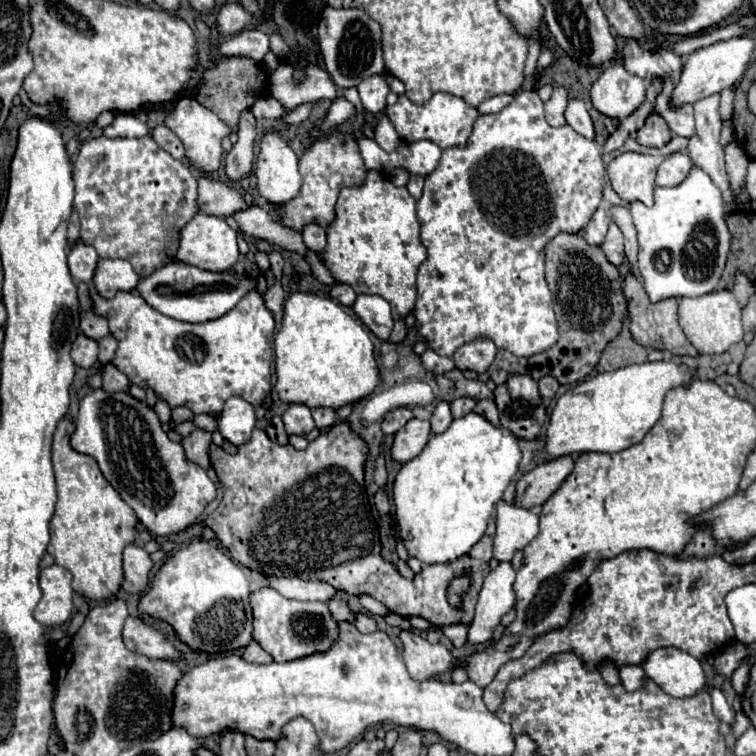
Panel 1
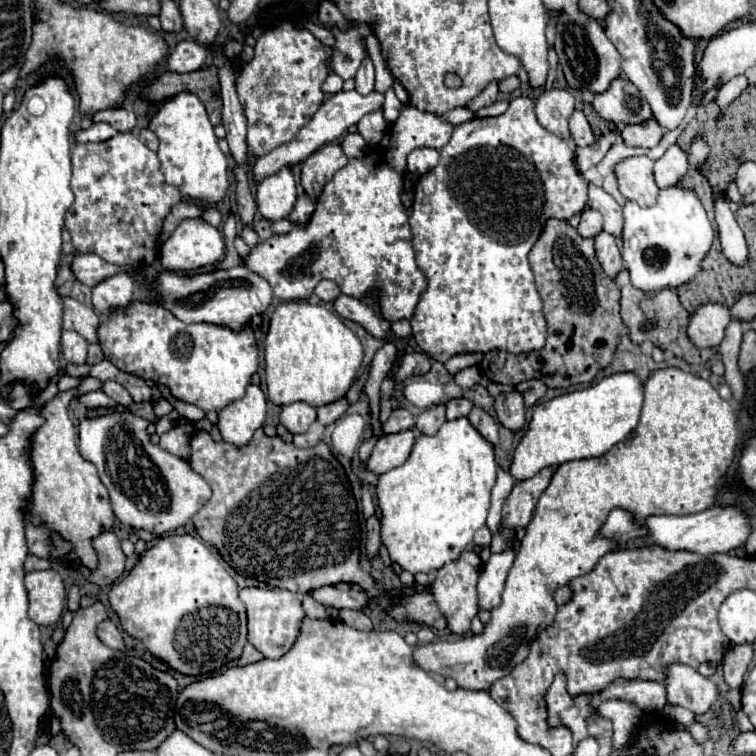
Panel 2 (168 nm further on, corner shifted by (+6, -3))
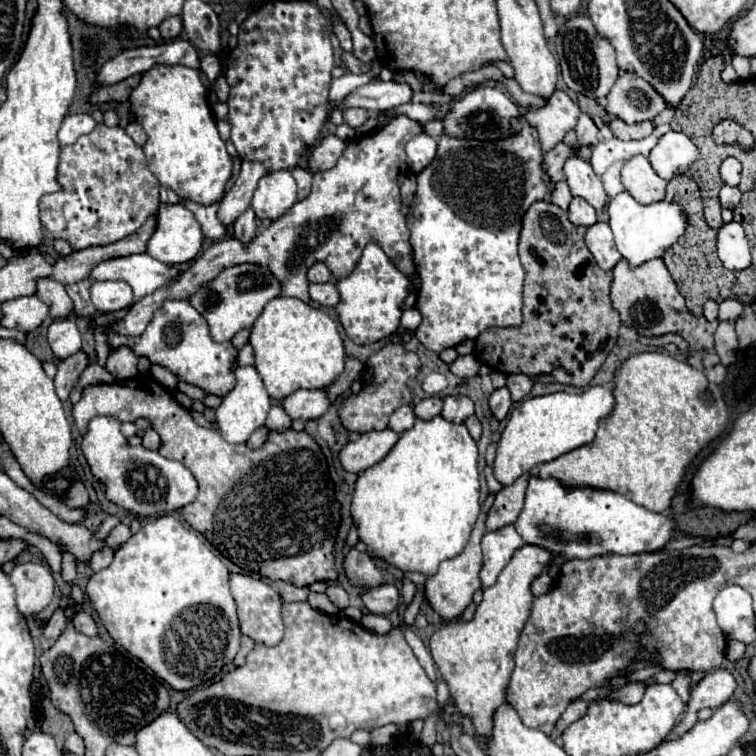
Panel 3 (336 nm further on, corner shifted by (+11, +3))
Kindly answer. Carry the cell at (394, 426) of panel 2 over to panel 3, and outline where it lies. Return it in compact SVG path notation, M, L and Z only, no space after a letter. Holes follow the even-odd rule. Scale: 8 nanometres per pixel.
M403 405L399 407L393 415L391 415L391 421L389 421L389 429L393 429L395 433L403 433L407 429L411 429L415 423L415 413L413 413L413 407L411 405Z

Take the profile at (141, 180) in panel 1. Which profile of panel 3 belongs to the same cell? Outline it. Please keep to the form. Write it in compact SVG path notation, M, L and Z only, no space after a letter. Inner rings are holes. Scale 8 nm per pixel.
M99 123L77 143L63 147L57 183L61 185L57 193L41 197L41 223L55 239L65 239L75 251L109 245L135 233L159 207L159 181L145 165L143 149L121 127Z

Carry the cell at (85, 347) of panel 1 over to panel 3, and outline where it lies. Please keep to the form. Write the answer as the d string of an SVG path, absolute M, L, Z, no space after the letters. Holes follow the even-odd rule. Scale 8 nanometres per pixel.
M55 319L47 329L47 341L59 359L65 359L81 349L81 335L73 319Z

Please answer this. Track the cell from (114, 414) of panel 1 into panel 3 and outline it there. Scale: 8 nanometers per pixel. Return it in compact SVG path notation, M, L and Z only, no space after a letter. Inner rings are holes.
M95 417L89 423L89 431L81 443L91 473L107 485L105 495L109 501L141 517L151 517L177 511L197 497L197 481L183 463L161 457L157 451L145 449L143 445L127 445L127 439L121 435L119 427L121 421L117 421L115 417Z

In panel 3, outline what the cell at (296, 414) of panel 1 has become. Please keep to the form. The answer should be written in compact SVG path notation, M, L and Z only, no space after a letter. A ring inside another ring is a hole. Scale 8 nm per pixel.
M299 389L293 395L283 399L283 409L289 413L291 419L319 419L327 413L331 401L327 397L327 389Z

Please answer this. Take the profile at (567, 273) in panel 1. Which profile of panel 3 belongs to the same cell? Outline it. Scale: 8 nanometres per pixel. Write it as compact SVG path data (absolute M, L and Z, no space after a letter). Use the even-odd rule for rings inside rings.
M535 201L523 215L519 235L519 257L525 269L523 285L523 323L519 327L489 327L475 339L473 355L489 365L493 371L511 375L523 373L541 383L567 383L585 387L595 377L605 357L617 343L619 313L613 311L609 301L611 275L597 267L587 245L585 227L577 227L569 221L567 211L551 201Z

